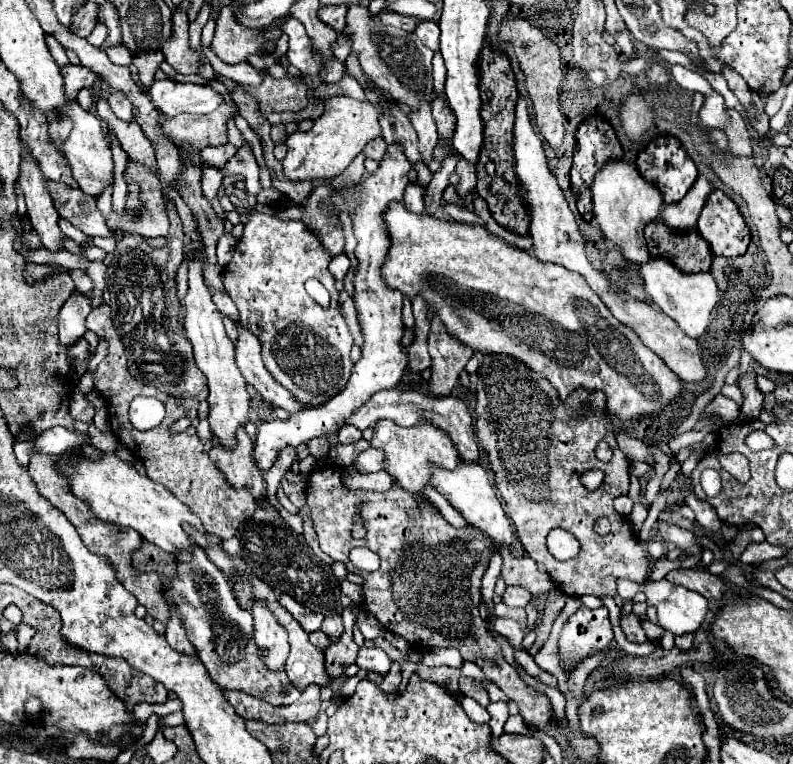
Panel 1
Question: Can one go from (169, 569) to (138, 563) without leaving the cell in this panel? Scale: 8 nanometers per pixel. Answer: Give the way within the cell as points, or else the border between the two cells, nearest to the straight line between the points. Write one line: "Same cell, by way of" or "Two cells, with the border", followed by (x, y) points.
Same cell, by way of (154, 565)

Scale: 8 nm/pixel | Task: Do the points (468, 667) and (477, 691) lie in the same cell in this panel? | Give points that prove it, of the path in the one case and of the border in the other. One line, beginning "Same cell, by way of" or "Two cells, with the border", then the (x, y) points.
Two cells, with the border (461, 676), (471, 677), (472, 679), (482, 681), (482, 683), (486, 682)

